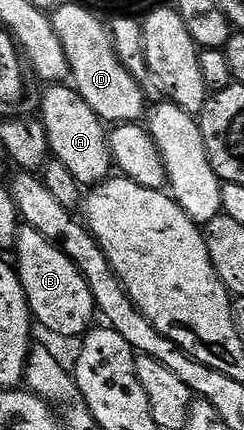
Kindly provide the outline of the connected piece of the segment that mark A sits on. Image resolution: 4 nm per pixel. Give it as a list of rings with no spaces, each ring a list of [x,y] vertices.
[[[53,83],[41,97],[41,114],[39,120],[47,131],[49,140],[49,152],[56,160],[63,163],[63,167],[73,176],[74,181],[81,187],[96,187],[110,180],[111,174],[115,169],[113,152],[109,146],[109,133],[107,132],[106,122],[87,107],[85,100],[77,94],[77,90],[65,83]]]

